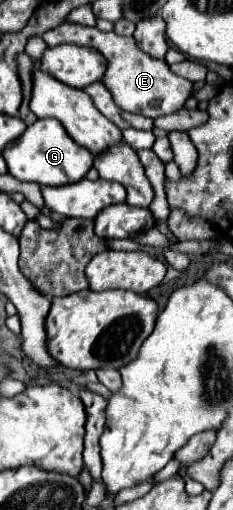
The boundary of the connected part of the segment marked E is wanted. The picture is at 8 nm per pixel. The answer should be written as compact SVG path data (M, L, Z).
M62 23L54 29L50 29L48 33L44 33L42 39L46 41L48 47L56 47L62 43L74 43L74 45L86 45L86 47L98 49L108 61L108 69L102 77L102 83L110 89L110 93L114 95L114 101L130 113L140 113L144 117L156 119L156 117L178 111L184 105L184 101L190 97L192 83L174 75L166 61L156 61L156 59L148 57L146 53L142 53L136 47L134 37L120 37L114 31L104 33L96 27Z

